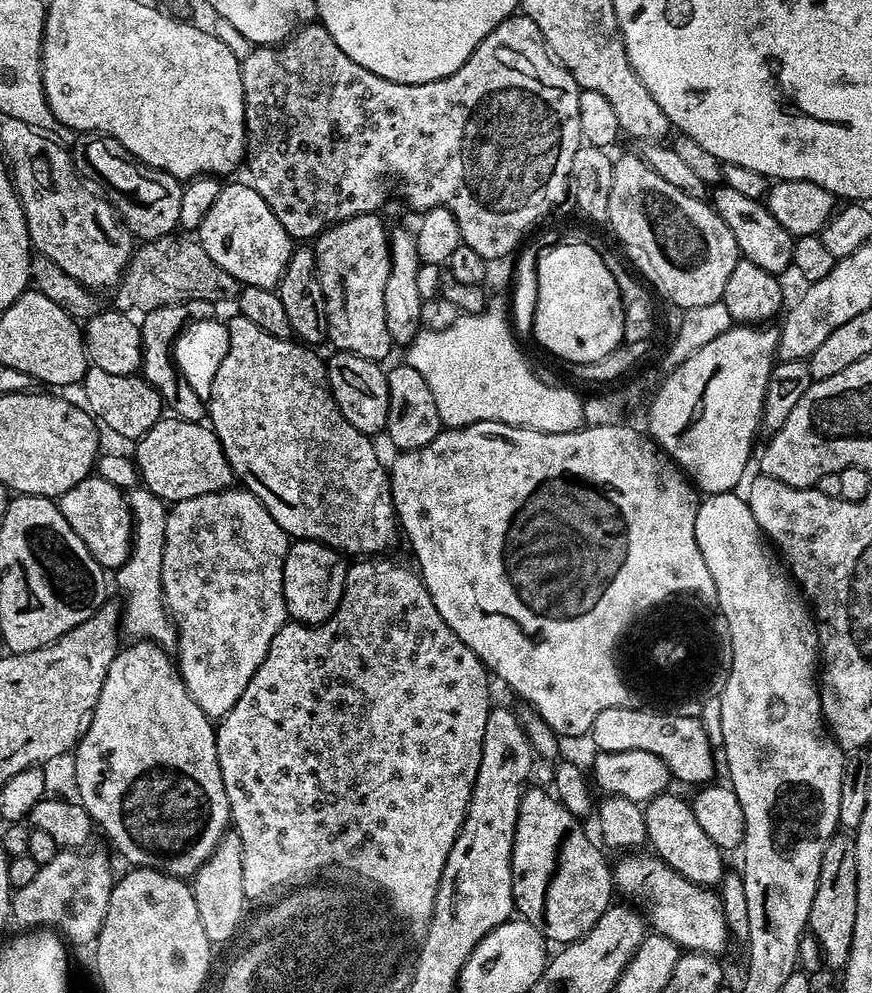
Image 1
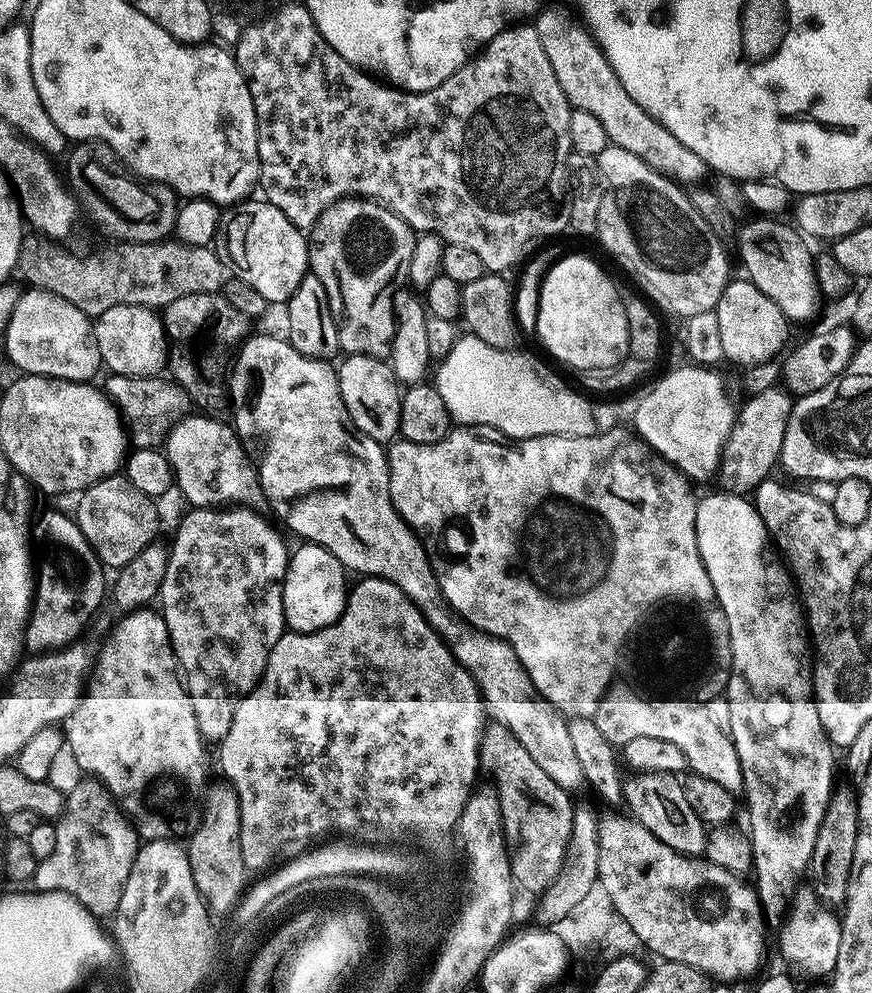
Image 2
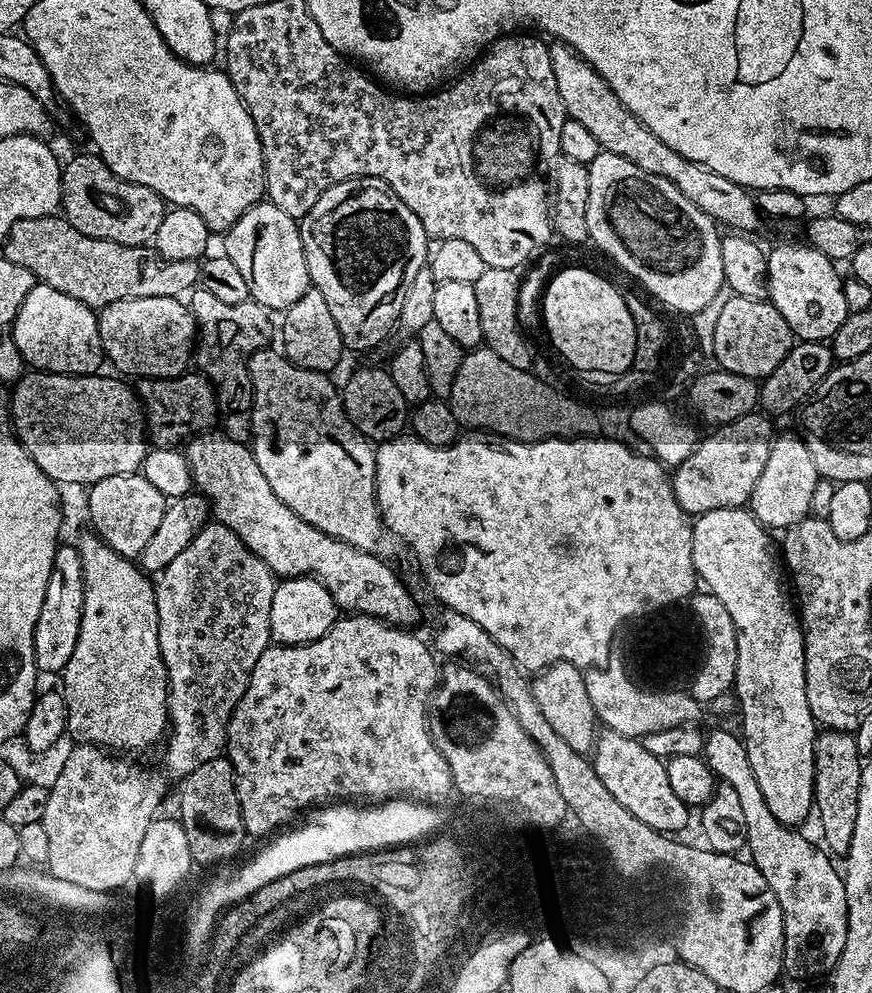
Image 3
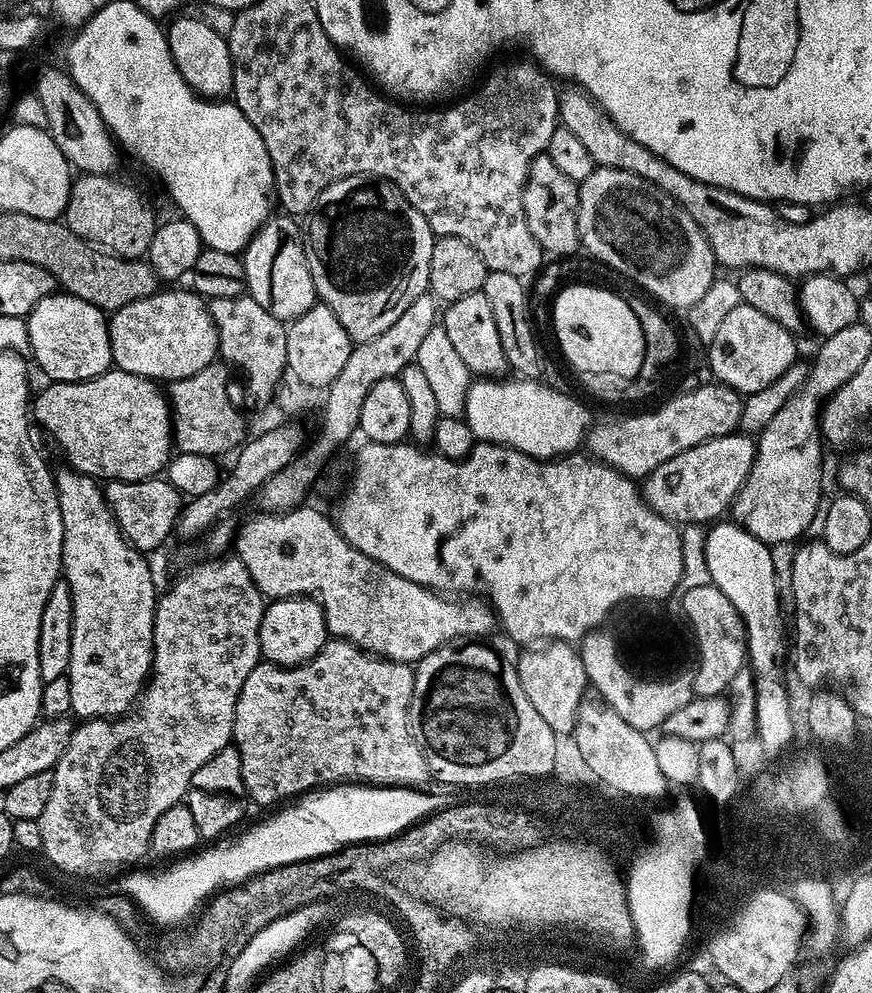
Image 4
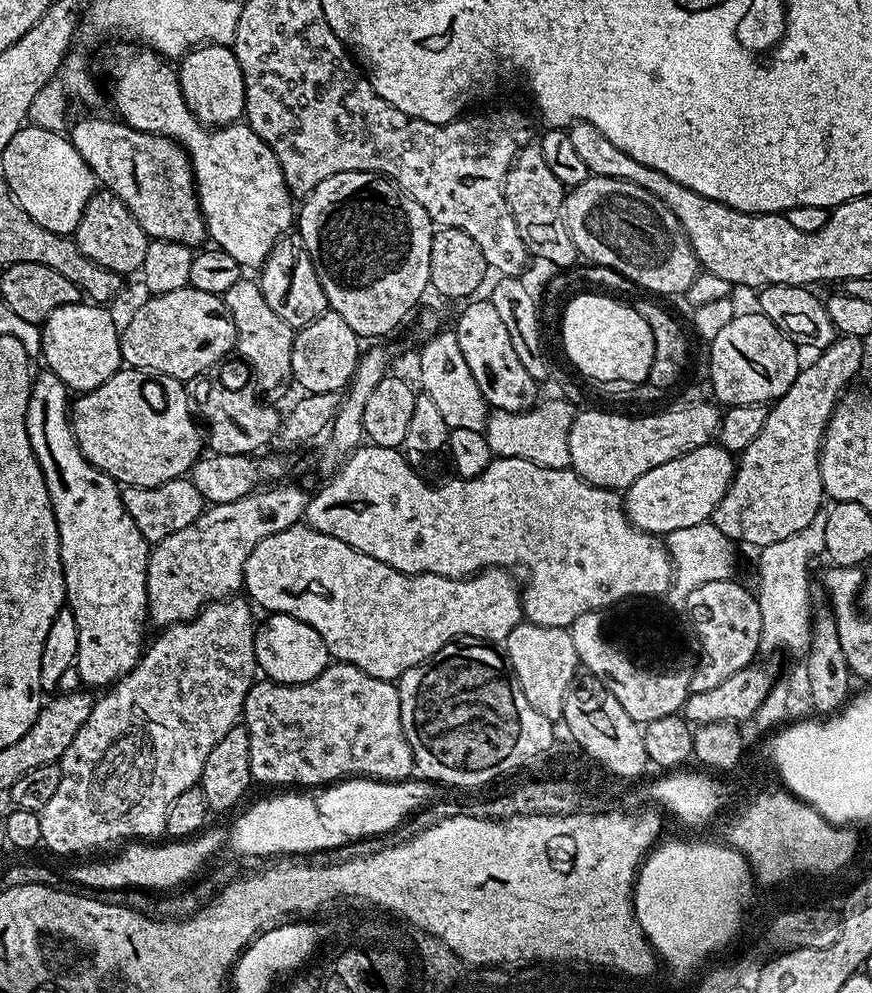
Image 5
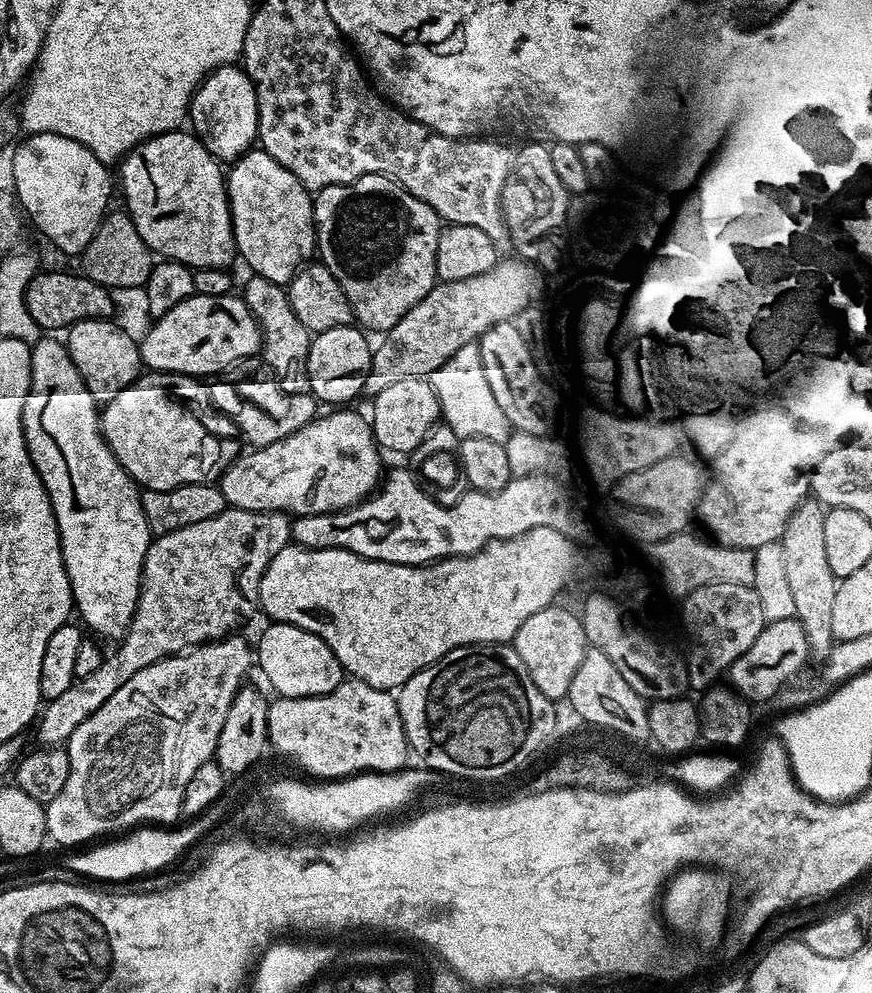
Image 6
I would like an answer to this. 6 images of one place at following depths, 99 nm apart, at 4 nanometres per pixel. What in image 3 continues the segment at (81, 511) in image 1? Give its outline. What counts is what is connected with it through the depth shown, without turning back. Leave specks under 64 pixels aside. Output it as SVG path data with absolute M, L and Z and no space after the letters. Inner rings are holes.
M140 472L114 474L114 478L102 478L97 484L91 485L87 492L91 531L101 540L106 541L110 550L129 558L140 557L142 550L146 550L146 542L150 542L151 536L158 531L158 526L162 523L162 514L166 514L170 501L151 482L146 482L146 478Z

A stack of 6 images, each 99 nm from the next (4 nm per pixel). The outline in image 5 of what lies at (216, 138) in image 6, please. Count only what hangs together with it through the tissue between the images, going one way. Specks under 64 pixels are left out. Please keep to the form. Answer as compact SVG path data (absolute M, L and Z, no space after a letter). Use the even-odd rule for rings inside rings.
M204 42L188 49L179 57L178 75L182 98L200 124L209 129L224 128L245 119L246 86L242 66L238 66L238 58L227 43Z

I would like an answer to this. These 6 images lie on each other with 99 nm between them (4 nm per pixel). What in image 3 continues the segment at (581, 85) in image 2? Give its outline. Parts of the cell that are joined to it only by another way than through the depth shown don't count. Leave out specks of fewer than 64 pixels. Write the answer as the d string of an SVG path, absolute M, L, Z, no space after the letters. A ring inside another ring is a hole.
M552 42L548 44L548 53L554 66L554 82L558 82L558 94L562 98L565 117L581 126L586 126L594 138L598 138L601 149L610 154L618 154L626 158L626 162L634 162L634 166L642 166L646 174L658 174L658 178L666 178L698 210L702 210L710 219L715 220L717 225L726 227L736 234L752 234L762 220L762 213L757 207L757 201L753 193L740 184L730 182L730 178L722 178L722 174L714 174L706 166L698 162L690 162L690 158L682 158L676 150L670 150L658 134L650 134L650 130L610 90L610 86L581 56L568 44Z

